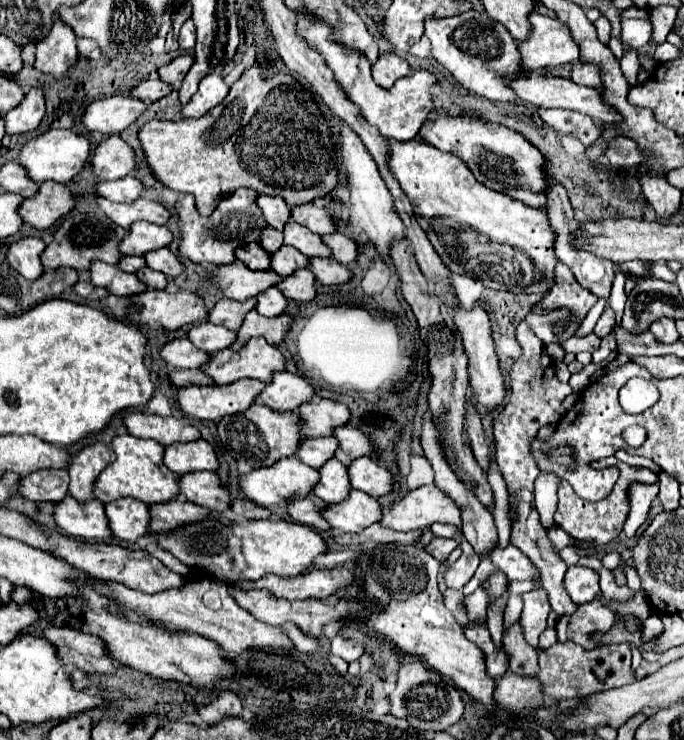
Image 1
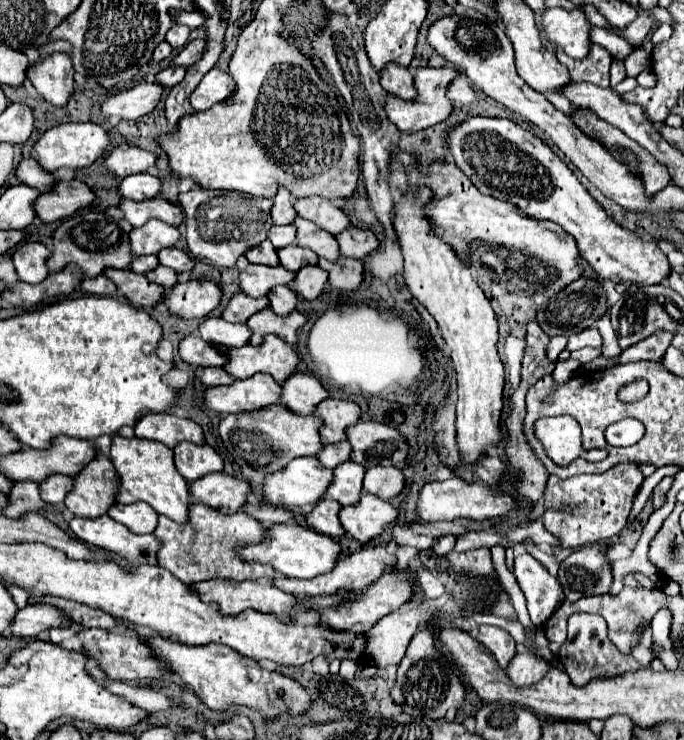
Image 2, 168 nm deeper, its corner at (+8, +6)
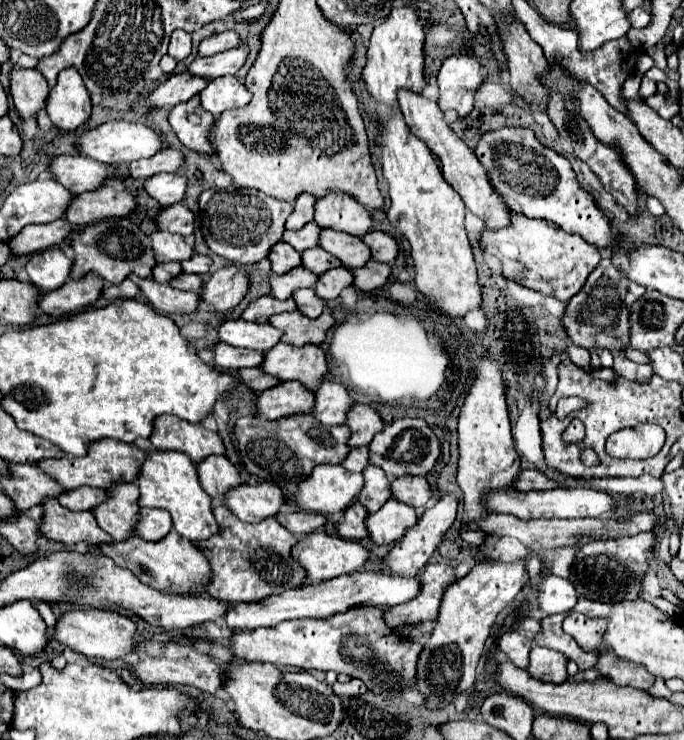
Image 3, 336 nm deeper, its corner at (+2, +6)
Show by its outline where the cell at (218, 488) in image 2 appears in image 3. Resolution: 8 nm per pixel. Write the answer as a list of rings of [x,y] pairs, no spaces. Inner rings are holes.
[[[261,482],[257,486],[241,484],[237,490],[231,490],[229,496],[225,496],[225,504],[239,520],[255,524],[277,516],[285,504],[285,496],[281,488],[271,482]]]

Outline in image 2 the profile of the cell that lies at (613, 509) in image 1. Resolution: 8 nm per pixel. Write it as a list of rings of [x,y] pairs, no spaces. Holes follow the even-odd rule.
[[[621,462],[603,474],[581,474],[569,480],[549,476],[545,486],[545,528],[563,540],[563,548],[581,548],[611,538],[625,526],[641,482],[643,474],[635,462]]]

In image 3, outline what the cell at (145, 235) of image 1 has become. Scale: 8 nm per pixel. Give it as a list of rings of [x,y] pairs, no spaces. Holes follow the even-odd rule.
[[[157,230],[149,238],[151,238],[153,250],[155,250],[157,262],[183,262],[195,254],[193,248],[179,234]]]

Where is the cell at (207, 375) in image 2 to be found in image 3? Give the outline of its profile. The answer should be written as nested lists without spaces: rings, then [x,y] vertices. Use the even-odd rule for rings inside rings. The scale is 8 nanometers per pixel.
[[[241,368],[237,374],[239,374],[241,382],[245,382],[249,388],[259,390],[259,392],[281,384],[279,378],[271,378],[271,374],[263,374],[259,368]]]

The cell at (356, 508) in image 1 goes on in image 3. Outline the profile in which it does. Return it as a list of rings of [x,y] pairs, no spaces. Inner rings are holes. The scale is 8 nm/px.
[[[391,498],[379,512],[367,516],[367,528],[371,532],[371,540],[379,546],[399,542],[405,536],[405,530],[417,524],[415,508],[405,506],[403,502]]]

